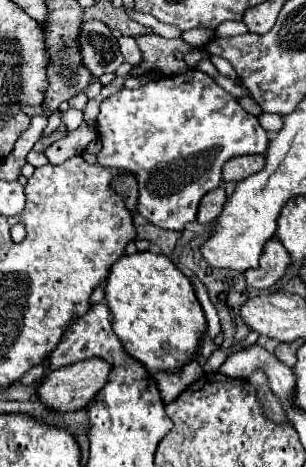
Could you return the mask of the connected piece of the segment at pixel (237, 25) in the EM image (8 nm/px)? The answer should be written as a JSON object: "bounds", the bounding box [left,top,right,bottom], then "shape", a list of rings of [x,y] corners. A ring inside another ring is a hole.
{"bounds":[214,22,248,38],"shape":[[[226,22],[226,24],[222,24],[222,28],[216,28],[214,34],[226,38],[226,36],[238,36],[238,34],[246,34],[246,32],[248,32],[248,28],[242,22]]]}

